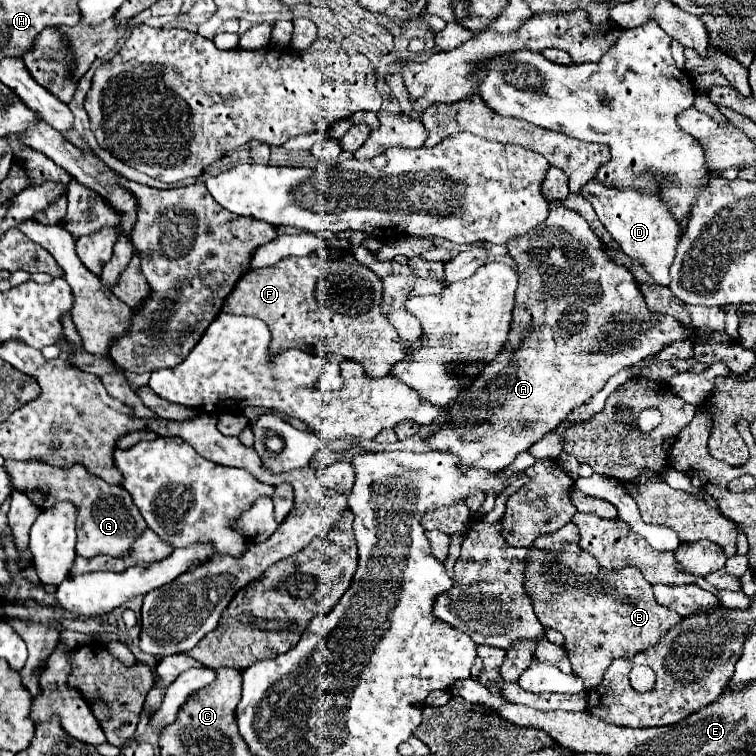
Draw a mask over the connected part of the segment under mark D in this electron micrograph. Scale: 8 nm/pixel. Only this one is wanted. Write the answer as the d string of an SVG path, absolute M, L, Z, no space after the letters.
M589 180L581 186L579 194L591 202L599 222L613 236L619 248L639 260L647 274L661 286L669 286L669 268L675 258L677 244L681 240L681 222L669 212L661 194L645 194L635 188L605 186L599 180Z

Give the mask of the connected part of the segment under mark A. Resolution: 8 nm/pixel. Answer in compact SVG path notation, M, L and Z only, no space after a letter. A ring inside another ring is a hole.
M551 200L549 208L549 218L539 228L533 228L523 240L507 244L509 254L517 262L519 286L505 348L483 368L471 386L459 392L445 422L439 424L437 432L427 440L435 450L447 450L459 456L463 466L487 468L493 472L505 470L513 464L517 454L555 430L575 404L587 402L605 380L647 356L655 356L659 348L689 338L687 330L675 318L655 314L647 308L633 274L605 254L603 242L583 216L563 208L557 200ZM529 418L537 422L531 424L533 428L523 428L523 420Z

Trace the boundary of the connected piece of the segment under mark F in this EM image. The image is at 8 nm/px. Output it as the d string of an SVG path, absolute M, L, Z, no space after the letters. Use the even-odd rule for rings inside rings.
M321 250L321 256L319 252L313 252L303 258L283 258L273 266L249 272L235 284L233 292L227 296L223 312L261 318L271 332L271 356L277 356L287 348L297 348L321 358L327 354L341 354L347 360L359 362L371 378L385 376L393 364L401 362L407 356L403 352L397 330L391 328L391 322L381 314L379 276L375 276L367 266L359 264L347 250L345 258L337 254L337 260L327 260L327 250Z

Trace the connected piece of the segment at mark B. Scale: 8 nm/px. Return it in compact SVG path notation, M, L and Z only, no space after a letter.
M527 550L525 588L533 600L535 614L545 628L555 628L565 636L565 650L573 672L583 678L585 690L595 688L615 658L631 658L663 640L683 616L657 604L651 584L639 568L625 566L607 570L589 552L547 556L547 552Z

